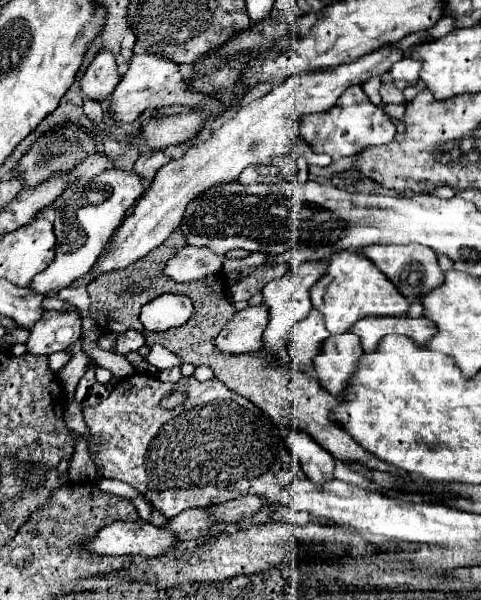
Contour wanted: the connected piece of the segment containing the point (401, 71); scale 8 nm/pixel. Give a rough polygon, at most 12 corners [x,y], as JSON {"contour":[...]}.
{"contour":[[404,57],[392,65],[396,81],[414,83],[420,73],[420,61]]}

